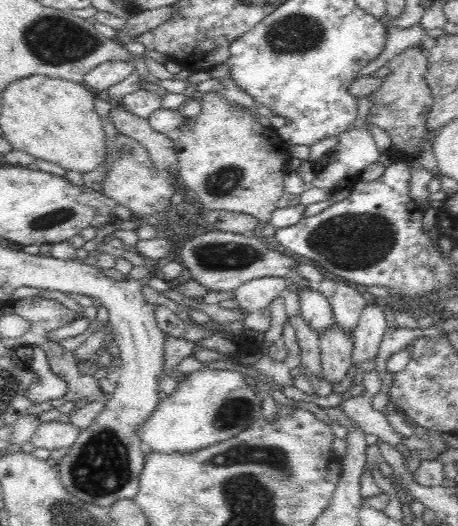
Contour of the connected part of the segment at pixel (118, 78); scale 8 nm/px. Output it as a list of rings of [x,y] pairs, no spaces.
[[[122,60],[104,62],[87,75],[82,84],[94,93],[104,91],[122,83],[135,72],[135,66],[132,62]]]

